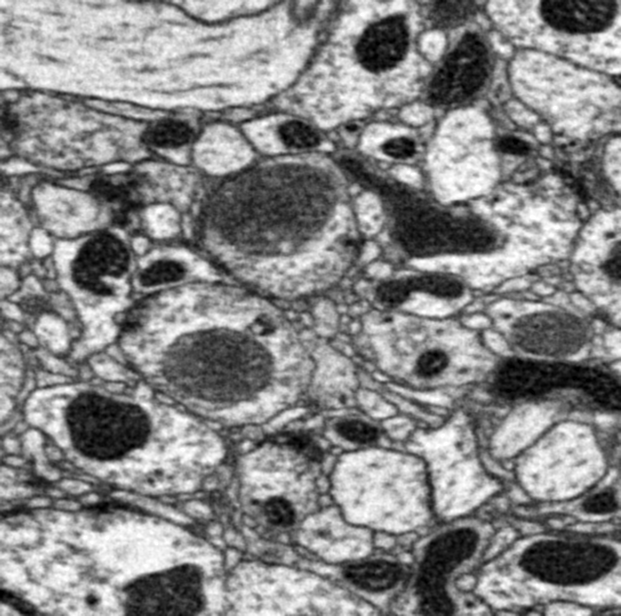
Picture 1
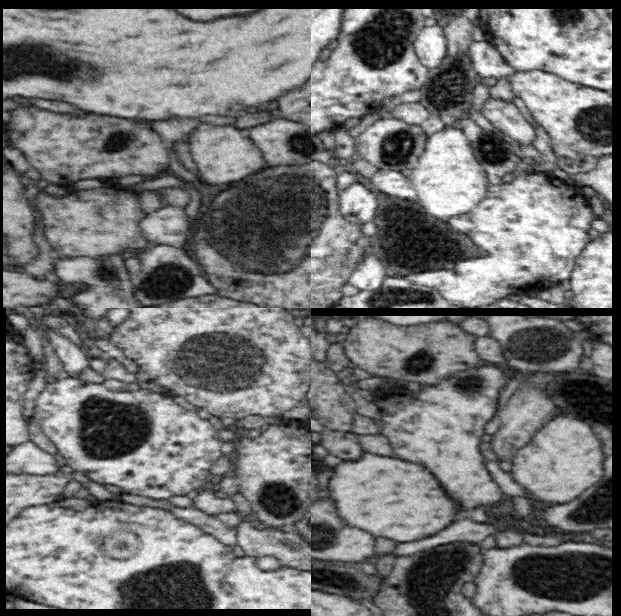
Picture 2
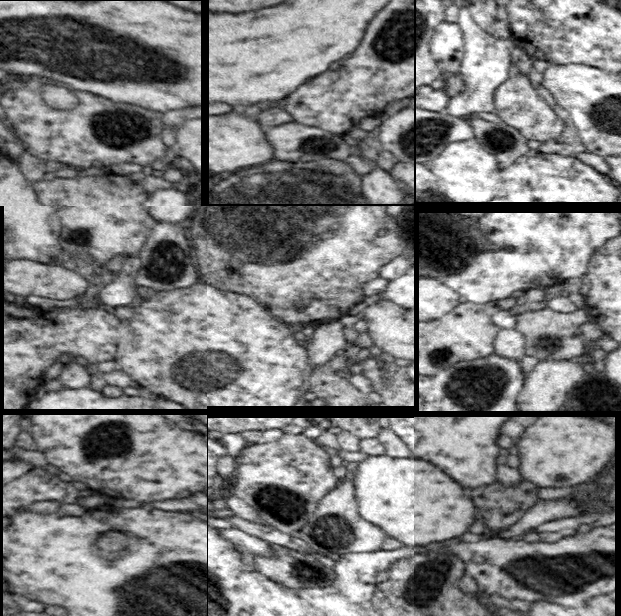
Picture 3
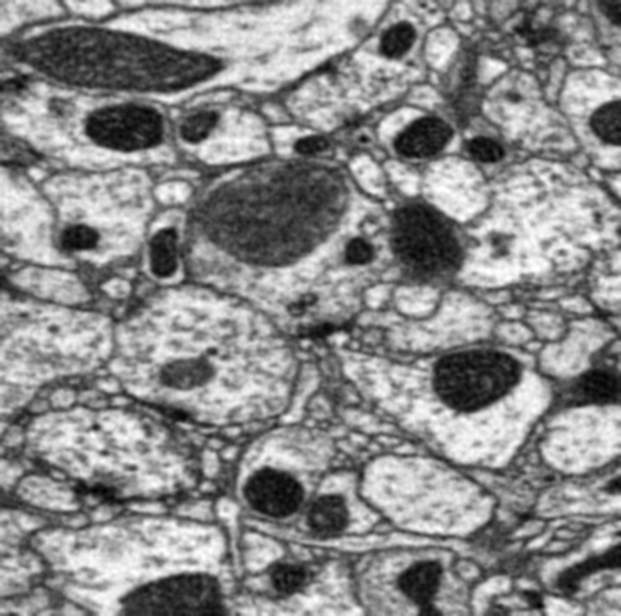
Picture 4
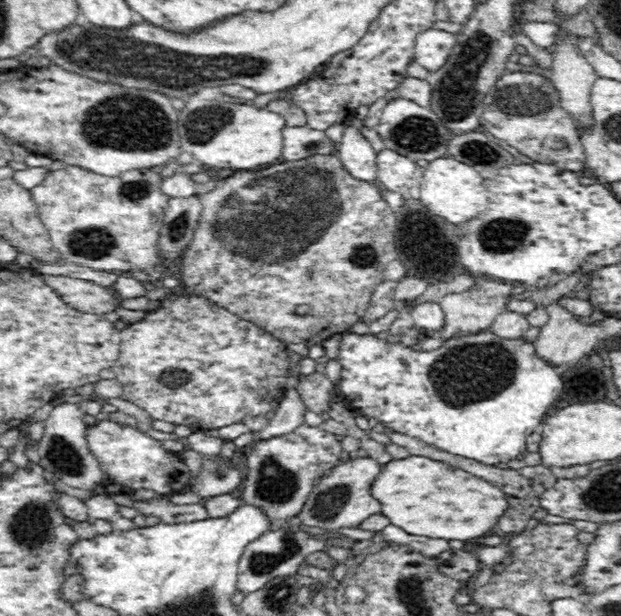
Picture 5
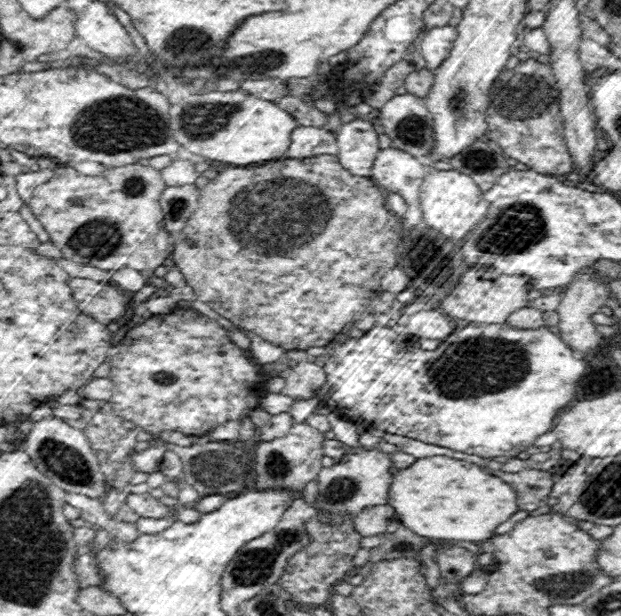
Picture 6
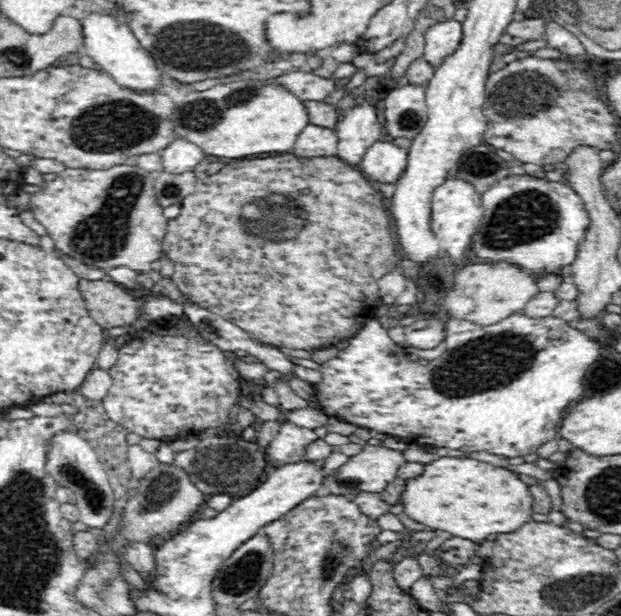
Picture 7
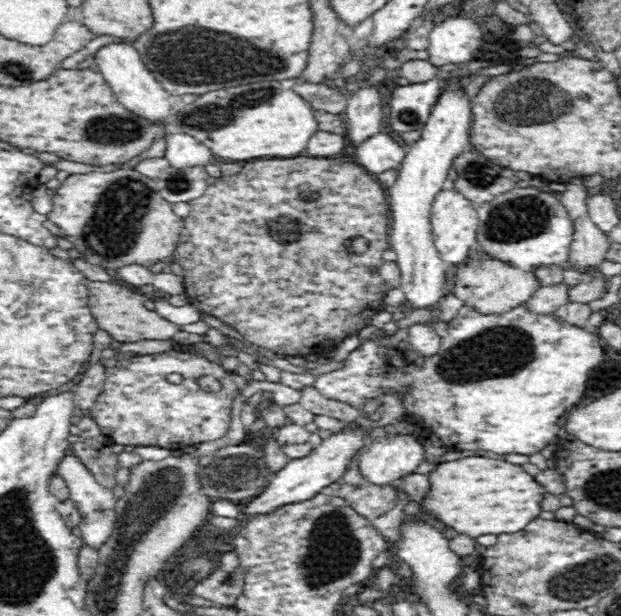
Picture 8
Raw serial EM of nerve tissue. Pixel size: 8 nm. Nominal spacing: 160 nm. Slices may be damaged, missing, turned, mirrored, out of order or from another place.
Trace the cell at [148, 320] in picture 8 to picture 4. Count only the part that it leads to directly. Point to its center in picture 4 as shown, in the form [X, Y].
[66, 288]

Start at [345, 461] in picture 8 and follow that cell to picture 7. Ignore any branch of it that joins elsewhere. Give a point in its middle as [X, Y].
[180, 590]

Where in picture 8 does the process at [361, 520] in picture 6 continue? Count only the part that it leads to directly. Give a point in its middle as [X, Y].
[371, 501]

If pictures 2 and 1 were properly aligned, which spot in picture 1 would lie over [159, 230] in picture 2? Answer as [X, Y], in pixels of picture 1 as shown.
[159, 217]

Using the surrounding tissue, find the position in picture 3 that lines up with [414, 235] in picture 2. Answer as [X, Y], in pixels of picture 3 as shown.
[441, 233]

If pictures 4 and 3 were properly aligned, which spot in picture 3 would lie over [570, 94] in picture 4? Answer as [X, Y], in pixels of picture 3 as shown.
[573, 92]

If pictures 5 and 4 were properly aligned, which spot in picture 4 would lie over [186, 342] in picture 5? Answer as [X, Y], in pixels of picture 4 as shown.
[183, 341]

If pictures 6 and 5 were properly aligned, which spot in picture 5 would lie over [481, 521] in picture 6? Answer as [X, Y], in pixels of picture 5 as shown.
[479, 521]

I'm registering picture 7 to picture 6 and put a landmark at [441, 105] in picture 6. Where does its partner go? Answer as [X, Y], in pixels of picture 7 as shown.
[441, 102]

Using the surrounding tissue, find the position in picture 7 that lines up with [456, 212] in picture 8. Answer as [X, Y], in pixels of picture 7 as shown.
[457, 212]

